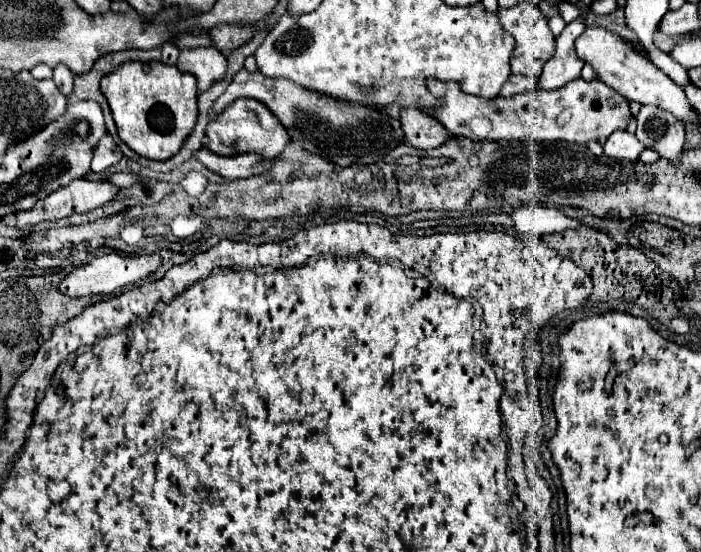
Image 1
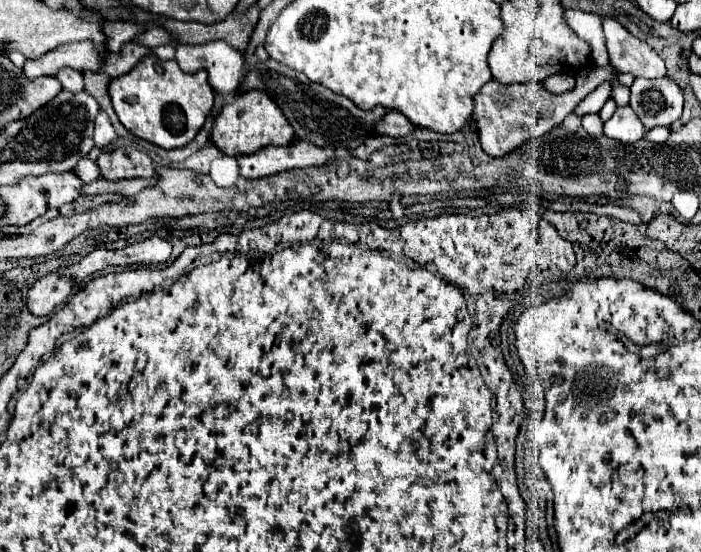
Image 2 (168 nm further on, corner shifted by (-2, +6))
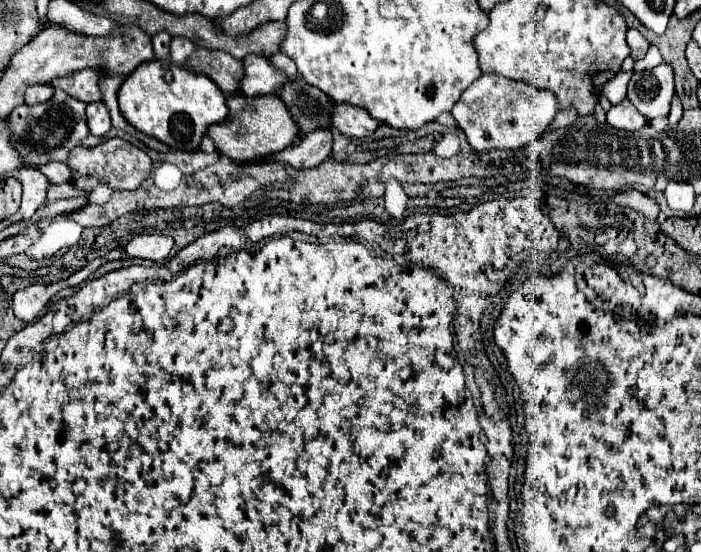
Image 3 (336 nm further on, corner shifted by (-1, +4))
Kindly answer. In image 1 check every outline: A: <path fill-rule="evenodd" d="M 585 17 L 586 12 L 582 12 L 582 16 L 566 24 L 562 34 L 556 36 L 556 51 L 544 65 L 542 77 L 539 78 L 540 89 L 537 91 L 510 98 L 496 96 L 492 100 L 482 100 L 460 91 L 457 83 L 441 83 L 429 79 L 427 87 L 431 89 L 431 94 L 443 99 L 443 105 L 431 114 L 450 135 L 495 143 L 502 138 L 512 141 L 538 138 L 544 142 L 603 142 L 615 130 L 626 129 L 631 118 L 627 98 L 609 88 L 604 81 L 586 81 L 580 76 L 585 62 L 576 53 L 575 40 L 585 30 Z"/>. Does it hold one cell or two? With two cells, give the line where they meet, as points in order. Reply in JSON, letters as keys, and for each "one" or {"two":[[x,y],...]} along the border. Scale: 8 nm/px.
{"A":{"two":[[580,78],[574,78],[560,87],[540,89]]}}

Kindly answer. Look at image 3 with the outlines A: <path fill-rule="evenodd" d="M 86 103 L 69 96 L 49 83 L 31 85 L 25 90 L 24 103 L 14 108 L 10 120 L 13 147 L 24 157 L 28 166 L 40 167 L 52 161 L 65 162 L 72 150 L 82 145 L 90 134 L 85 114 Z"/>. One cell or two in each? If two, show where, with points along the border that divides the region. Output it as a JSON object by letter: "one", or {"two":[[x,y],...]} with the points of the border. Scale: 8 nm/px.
{"A":{"two":[[54,89],[47,101],[34,105],[24,103]]}}

